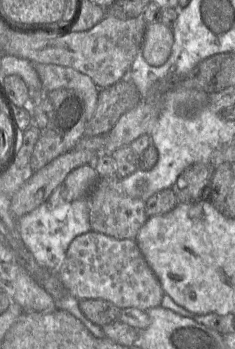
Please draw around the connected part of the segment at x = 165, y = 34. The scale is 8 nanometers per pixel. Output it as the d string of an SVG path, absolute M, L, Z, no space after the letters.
M163 22L147 23L141 44L145 61L152 66L164 64L170 56L173 41L171 27Z

